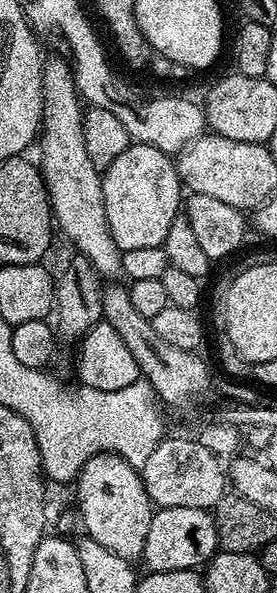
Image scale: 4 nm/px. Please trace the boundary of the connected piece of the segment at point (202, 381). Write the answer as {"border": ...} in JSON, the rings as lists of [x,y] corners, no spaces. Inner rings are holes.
{"border":[[[109,282],[104,285],[102,295],[102,317],[104,323],[115,326],[119,338],[127,350],[135,358],[139,366],[141,376],[153,388],[158,401],[162,405],[170,404],[173,408],[189,408],[205,392],[209,384],[209,368],[200,360],[197,352],[179,350],[179,346],[171,346],[164,338],[155,334],[155,326],[152,320],[148,320],[135,310],[128,291],[117,282]]]}

